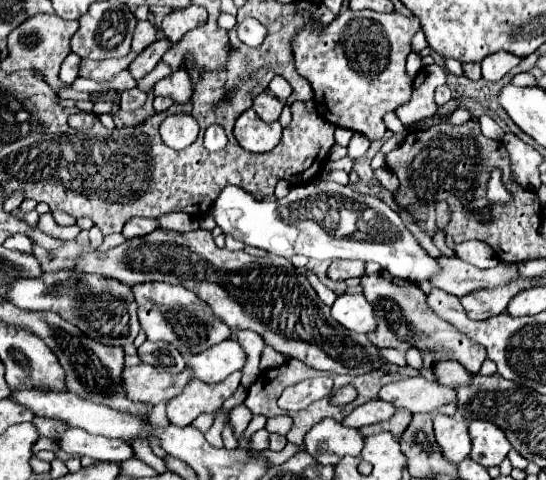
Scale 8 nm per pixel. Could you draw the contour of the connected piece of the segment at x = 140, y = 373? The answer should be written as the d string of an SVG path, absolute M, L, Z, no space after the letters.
M140 363L138 367L124 369L124 383L128 399L144 401L156 405L160 401L170 401L176 397L184 385L190 381L192 371L186 367L182 373L158 373L154 367Z

